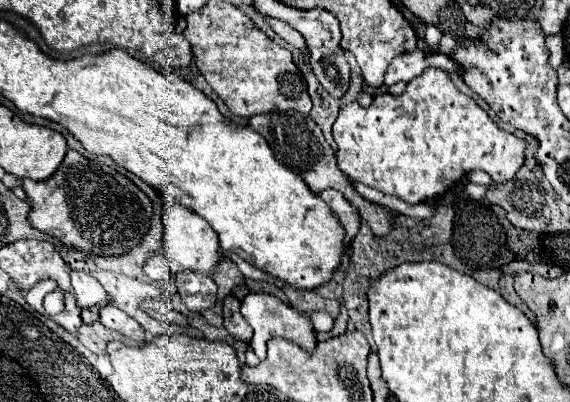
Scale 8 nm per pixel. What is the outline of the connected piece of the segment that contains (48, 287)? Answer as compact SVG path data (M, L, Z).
M40 280L38 284L34 284L34 286L28 290L26 300L28 300L28 304L30 304L32 308L36 308L40 314L44 314L42 298L44 298L46 292L52 292L52 290L56 290L56 288L58 288L58 284L56 284L54 280Z

